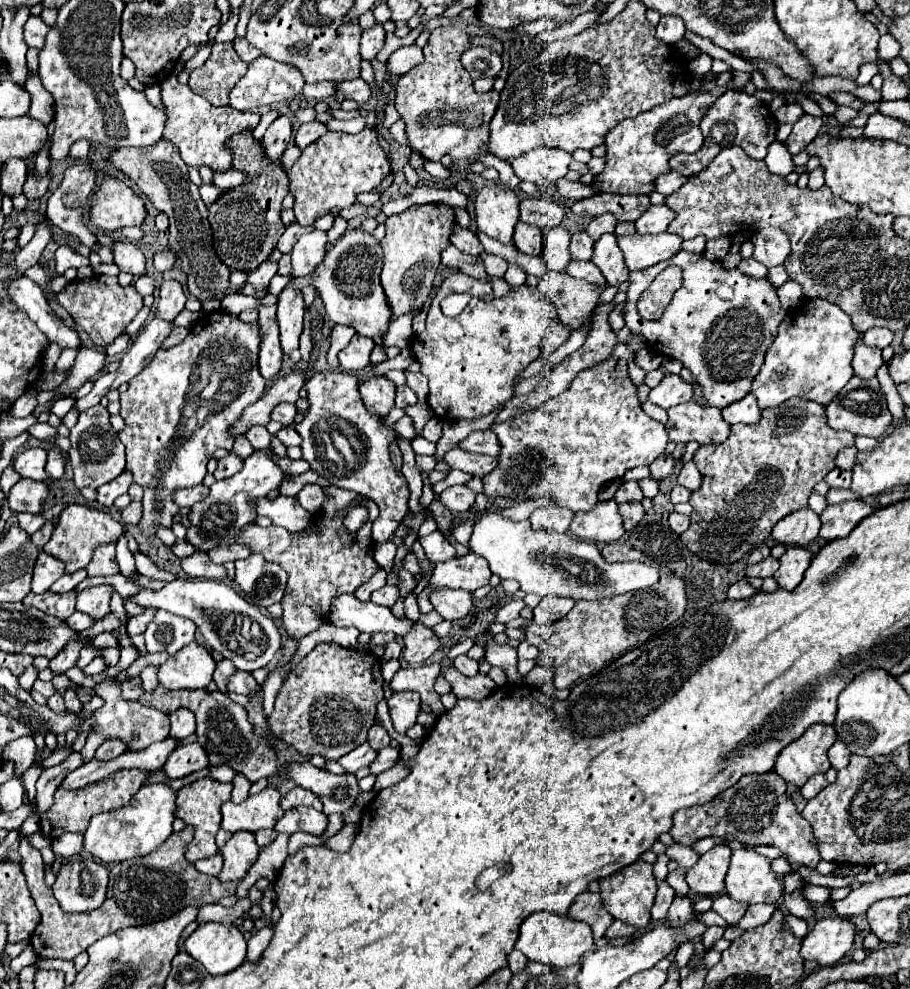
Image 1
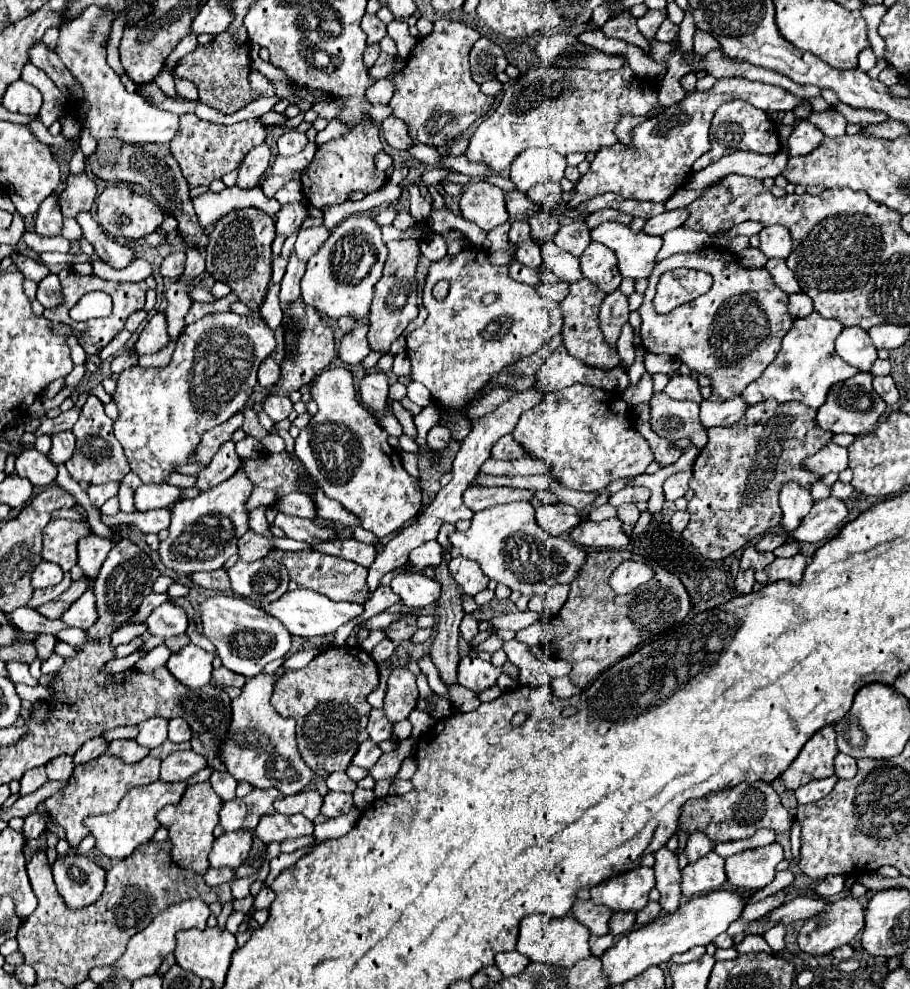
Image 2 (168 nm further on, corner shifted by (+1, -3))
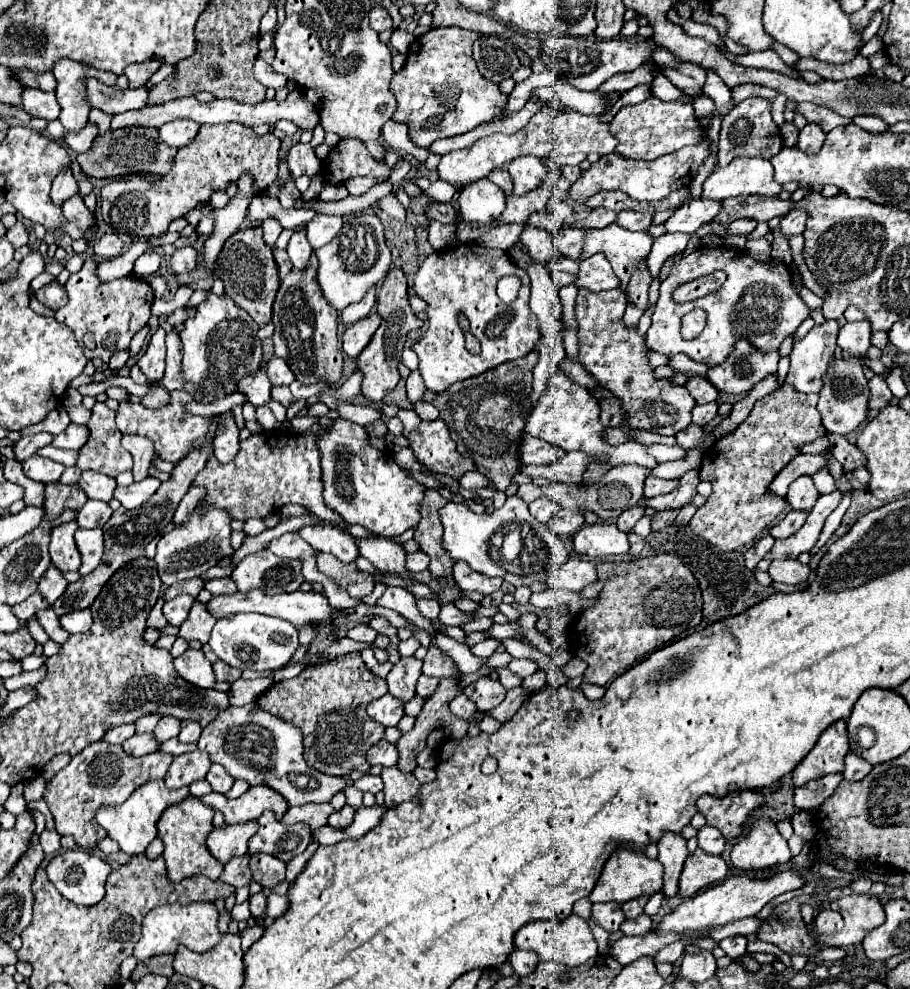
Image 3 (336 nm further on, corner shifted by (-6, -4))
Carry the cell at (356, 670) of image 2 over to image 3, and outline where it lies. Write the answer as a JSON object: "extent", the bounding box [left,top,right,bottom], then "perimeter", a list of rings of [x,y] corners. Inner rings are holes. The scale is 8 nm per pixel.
{"extent":[258,652,388,776],"perimeter":[[[350,652],[344,654],[336,660],[330,660],[326,664],[316,664],[316,666],[308,666],[304,668],[304,672],[292,680],[284,680],[278,684],[272,684],[264,694],[258,696],[258,706],[262,710],[268,710],[270,714],[282,716],[284,720],[292,722],[294,726],[298,726],[304,734],[304,758],[306,762],[316,768],[318,772],[324,774],[332,774],[332,776],[348,776],[352,770],[368,770],[368,762],[366,762],[366,752],[372,744],[376,744],[378,740],[382,740],[384,736],[384,726],[376,724],[372,718],[368,718],[366,714],[366,706],[384,696],[388,692],[386,680],[376,676],[360,658],[360,652]]]}

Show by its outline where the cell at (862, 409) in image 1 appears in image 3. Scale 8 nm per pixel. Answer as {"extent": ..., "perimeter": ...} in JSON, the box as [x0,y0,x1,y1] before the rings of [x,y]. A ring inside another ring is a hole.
{"extent":[818,358,868,434],"perimeter":[[[838,358],[832,364],[832,370],[824,378],[824,386],[820,390],[818,400],[818,412],[822,416],[822,424],[830,434],[848,434],[862,428],[862,424],[868,420],[868,380],[856,360],[842,360]]]}

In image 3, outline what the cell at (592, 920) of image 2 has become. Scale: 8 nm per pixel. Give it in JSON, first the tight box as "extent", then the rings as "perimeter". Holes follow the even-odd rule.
{"extent":[590,902,624,932],"perimeter":[[[608,902],[608,904],[592,904],[592,916],[590,916],[600,928],[606,932],[616,932],[620,924],[624,922],[624,912],[620,904]]]}

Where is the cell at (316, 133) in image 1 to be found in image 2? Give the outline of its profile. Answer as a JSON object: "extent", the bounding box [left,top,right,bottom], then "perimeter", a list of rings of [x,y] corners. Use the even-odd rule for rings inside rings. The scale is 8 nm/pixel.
{"extent":[277,131,307,157],"perimeter":[[[285,131],[279,141],[277,141],[277,151],[279,155],[283,157],[289,157],[289,155],[295,155],[299,151],[303,151],[307,145],[307,135],[305,133],[299,133],[299,131]]]}

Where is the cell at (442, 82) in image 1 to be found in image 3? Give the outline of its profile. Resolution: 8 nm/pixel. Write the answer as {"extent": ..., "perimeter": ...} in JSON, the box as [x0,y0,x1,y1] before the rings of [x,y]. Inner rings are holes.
{"extent":[390,26,508,148],"perimeter":[[[448,26],[434,28],[412,42],[402,70],[392,76],[390,90],[398,102],[398,110],[392,118],[410,126],[410,138],[414,144],[428,148],[436,138],[464,134],[492,116],[502,114],[508,96],[478,74],[472,58],[472,44],[478,38],[480,34],[472,30]]]}

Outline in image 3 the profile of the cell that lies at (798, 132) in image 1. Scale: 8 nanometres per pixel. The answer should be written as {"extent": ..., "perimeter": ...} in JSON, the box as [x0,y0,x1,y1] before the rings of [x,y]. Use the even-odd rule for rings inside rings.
{"extent":[798,124,826,154],"perimeter":[[[806,124],[802,130],[800,130],[800,140],[798,140],[798,148],[806,154],[816,154],[822,144],[824,144],[824,138],[826,134],[820,130],[820,126],[816,124]]]}

